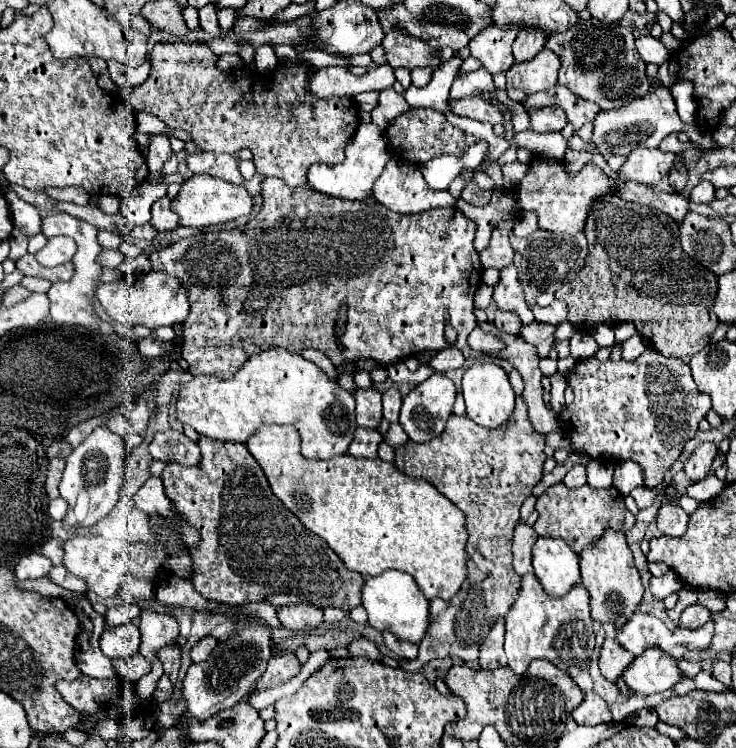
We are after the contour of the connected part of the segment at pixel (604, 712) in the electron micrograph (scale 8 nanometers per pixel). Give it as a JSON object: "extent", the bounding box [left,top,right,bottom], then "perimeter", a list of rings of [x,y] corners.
{"extent":[572,692,612,726],"perimeter":[[[586,692],[584,702],[572,712],[572,718],[576,720],[576,724],[582,724],[582,726],[596,726],[596,724],[612,722],[608,704],[594,692]]]}

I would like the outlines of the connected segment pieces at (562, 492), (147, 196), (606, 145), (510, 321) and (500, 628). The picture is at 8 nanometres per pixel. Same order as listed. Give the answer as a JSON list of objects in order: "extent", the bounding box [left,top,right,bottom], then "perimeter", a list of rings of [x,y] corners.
[{"extent":[534,482,634,554],"perimeter":[[[562,482],[550,486],[538,500],[536,500],[536,512],[538,520],[534,524],[534,530],[538,536],[550,536],[550,538],[562,538],[576,554],[580,554],[586,546],[592,546],[608,528],[628,532],[634,526],[634,516],[624,506],[624,496],[618,494],[616,488],[590,488],[588,484],[572,490],[566,488]]]},{"extent":[120,182,168,224],"perimeter":[[[148,182],[136,186],[128,196],[122,198],[122,210],[120,212],[132,224],[144,224],[144,222],[148,222],[150,220],[150,208],[152,208],[152,204],[158,198],[166,196],[166,188],[168,188],[166,184],[152,186]]]},{"extent":[592,86,714,158],"perimeter":[[[660,86],[660,88],[652,88],[646,96],[634,98],[632,102],[624,104],[622,108],[608,110],[608,112],[602,110],[594,120],[594,136],[592,136],[592,140],[598,146],[600,154],[604,158],[608,158],[612,154],[628,156],[636,146],[658,148],[658,144],[672,132],[684,132],[694,144],[700,144],[702,150],[710,150],[712,144],[714,144],[712,136],[706,136],[706,132],[696,130],[696,126],[688,126],[688,124],[684,124],[680,120],[670,88]]]},{"extent":[494,310,522,334],"perimeter":[[[498,310],[498,312],[496,312],[494,324],[496,324],[496,328],[498,328],[498,330],[508,332],[508,334],[520,334],[520,328],[522,328],[522,322],[518,320],[518,316],[516,316],[516,314],[502,312],[502,310]]]},{"extent":[478,620,506,670],"perimeter":[[[498,620],[480,648],[478,662],[482,670],[496,670],[500,666],[506,666],[506,654],[502,644],[504,644],[504,620]]]}]

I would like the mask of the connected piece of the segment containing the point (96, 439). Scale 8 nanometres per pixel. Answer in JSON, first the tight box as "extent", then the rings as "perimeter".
{"extent":[60,426,126,530],"perimeter":[[[106,426],[96,428],[66,458],[64,474],[62,474],[62,480],[60,480],[60,496],[68,502],[68,512],[62,518],[62,526],[66,530],[90,528],[114,508],[114,504],[116,504],[116,500],[122,492],[122,484],[124,484],[124,476],[126,476],[126,458],[124,438],[118,436],[118,434],[112,434]]]}

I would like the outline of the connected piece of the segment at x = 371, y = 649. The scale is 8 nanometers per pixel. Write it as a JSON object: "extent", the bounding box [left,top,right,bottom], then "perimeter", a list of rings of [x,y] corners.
{"extent":[348,638,384,662],"perimeter":[[[360,638],[360,640],[352,642],[348,646],[348,650],[352,652],[352,656],[360,656],[360,658],[374,660],[374,662],[382,662],[382,658],[384,658],[384,654],[376,648],[376,644],[372,640],[366,640],[366,638]]]}

